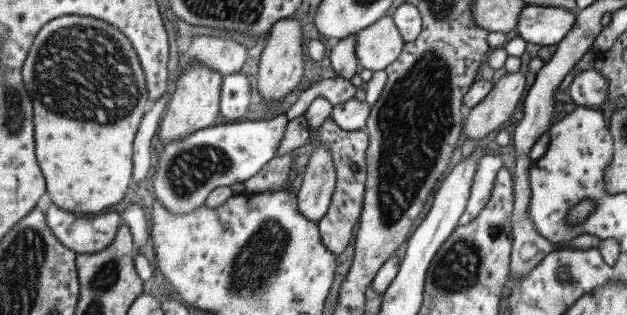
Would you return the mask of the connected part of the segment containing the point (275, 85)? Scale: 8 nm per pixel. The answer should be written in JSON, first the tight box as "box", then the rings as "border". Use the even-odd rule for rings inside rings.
{"box":[257,18,308,102],"border":[[[289,18],[278,20],[272,26],[270,35],[258,63],[257,88],[265,102],[269,99],[278,102],[291,92],[297,96],[301,91],[298,86],[304,76],[303,42],[308,36],[304,36],[303,26],[299,20]]]}

